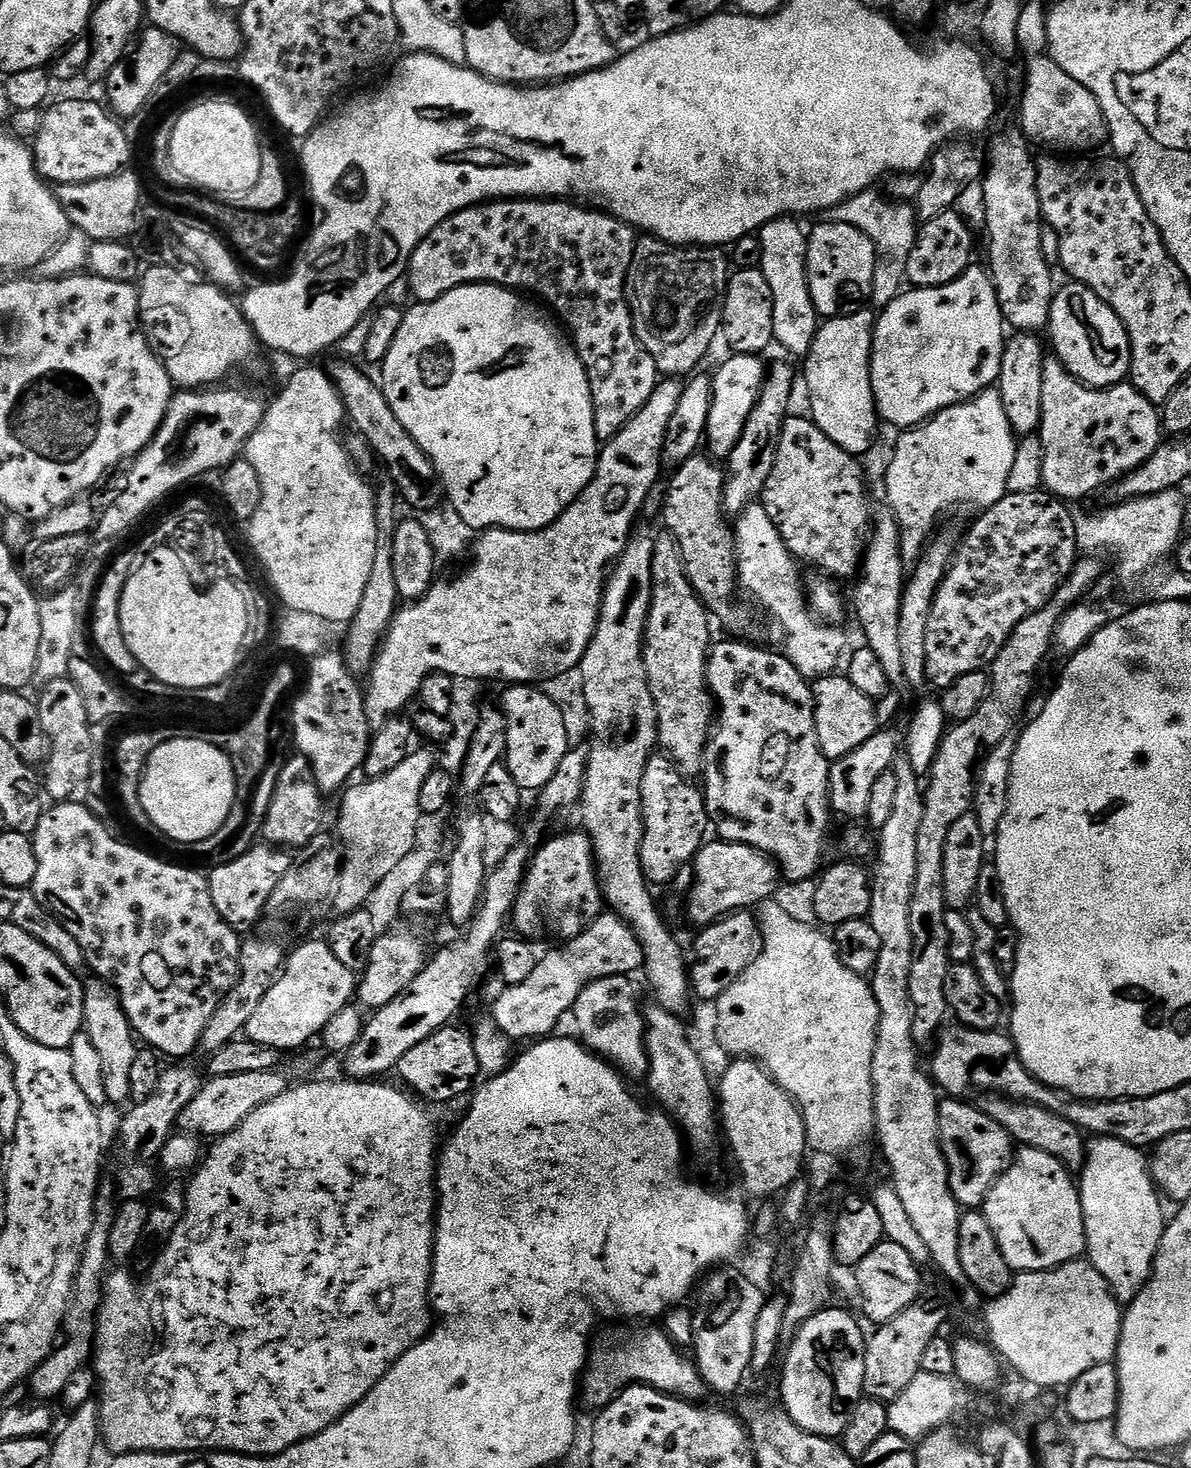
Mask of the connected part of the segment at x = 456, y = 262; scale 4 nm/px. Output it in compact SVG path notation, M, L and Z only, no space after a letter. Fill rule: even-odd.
M568 198L489 200L482 204L471 204L468 208L463 208L460 212L455 212L454 215L446 218L438 226L434 226L434 230L430 230L430 234L426 234L426 238L422 238L422 242L414 250L412 257L408 259L406 281L408 280L409 290L416 295L415 299L422 304L431 300L437 300L442 294L446 294L463 284L499 284L501 288L519 290L524 294L537 292L557 312L555 315L558 317L559 323L566 329L567 335L570 337L576 352L580 355L580 361L586 370L588 381L590 382L590 390L592 391L596 439L600 442L607 442L610 438L614 438L614 434L618 434L618 430L622 430L622 426L626 426L626 422L630 422L630 418L634 418L634 414L638 414L638 410L642 410L642 406L646 406L650 394L654 394L658 383L656 363L654 362L654 358L650 358L650 354L642 346L642 342L634 330L632 311L628 305L628 293L624 291L624 283L628 277L628 267L632 261L632 251L636 249L637 239L637 229L624 220L619 220L616 216L609 216L603 210L585 206L580 202L573 202Z

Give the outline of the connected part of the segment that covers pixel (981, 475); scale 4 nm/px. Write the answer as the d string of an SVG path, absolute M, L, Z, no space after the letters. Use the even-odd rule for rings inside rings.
M993 386L985 388L974 399L967 400L966 403L955 404L952 407L946 407L940 412L936 413L931 419L925 421L921 425L916 425L915 428L907 429L903 431L894 448L892 458L888 464L886 470L886 478L884 480L884 488L886 490L886 496L890 505L893 516L900 524L900 552L903 554L903 562L905 567L913 567L919 560L921 554L929 543L930 537L935 533L936 520L940 514L948 511L952 506L964 506L966 504L970 506L978 506L977 509L983 510L986 508L992 508L1004 496L1007 496L1010 491L1010 478L1014 472L1016 466L1016 460L1018 458L1018 437L1010 426L1010 420L1006 415L1005 406L1002 405L1001 392L999 387Z

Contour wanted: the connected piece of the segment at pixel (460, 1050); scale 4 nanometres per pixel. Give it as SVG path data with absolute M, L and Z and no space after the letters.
M456 1027L440 1028L434 1034L430 1034L430 1038L418 1042L414 1050L402 1054L402 1058L396 1064L395 1071L400 1072L401 1078L409 1084L407 1087L417 1097L425 1096L428 1100L452 1100L463 1092L468 1094L473 1091L480 1075L477 1055L474 1054L473 1033L463 1032Z

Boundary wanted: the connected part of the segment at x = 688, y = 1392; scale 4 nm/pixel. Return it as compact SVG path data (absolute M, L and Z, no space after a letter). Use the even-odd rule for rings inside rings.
M616 1326L605 1327L608 1329L604 1333L601 1331L591 1345L590 1363L582 1376L583 1403L585 1400L592 1410L599 1410L625 1388L634 1384L647 1384L650 1388L668 1392L672 1396L682 1396L693 1402L701 1399L700 1395L706 1392L706 1385L700 1378L695 1359L687 1351L677 1347L663 1327L612 1327Z

